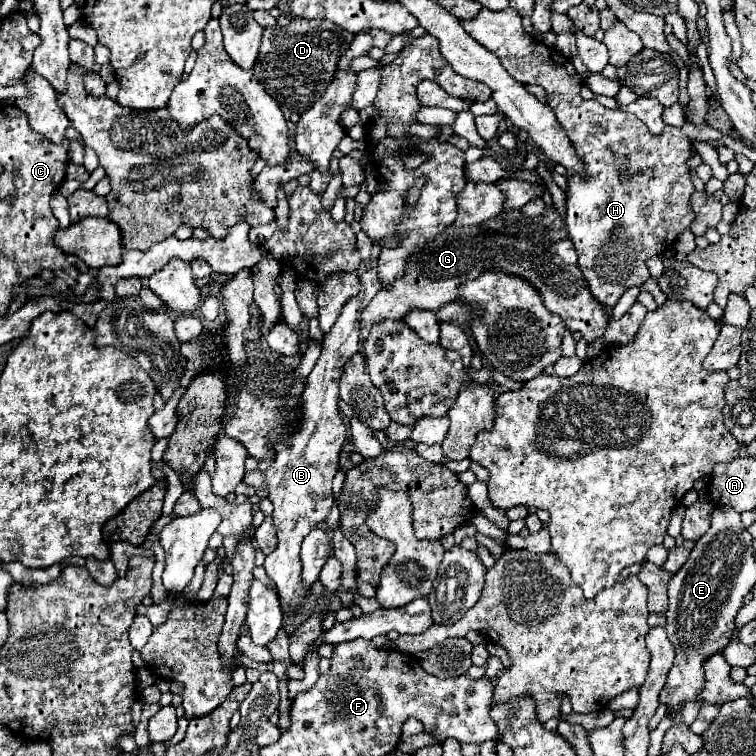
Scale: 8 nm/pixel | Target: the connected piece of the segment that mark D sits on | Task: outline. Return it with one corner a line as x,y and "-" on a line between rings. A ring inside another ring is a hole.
295,18
285,28
277,26
263,30
253,74
277,100
277,104
297,104
299,110
305,110
313,104
313,100
317,100
317,96
321,96
321,92
325,92
329,80
333,80
337,60
345,54
351,42
353,34
329,20

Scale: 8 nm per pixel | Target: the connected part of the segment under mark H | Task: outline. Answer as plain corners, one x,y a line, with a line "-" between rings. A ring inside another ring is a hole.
483,8
475,20
465,20
463,28
467,34
477,40
483,48
493,52
505,70
521,84
537,84
543,86
549,96
549,106
555,110
555,116
563,130
567,132
579,160
585,166
585,174
567,174
567,230
569,238
575,244
579,256
579,268
589,284
589,290
601,304
615,306
621,294
633,286
641,286
649,280
647,260
661,254
669,248
671,242
685,232
695,214
689,206
689,198
695,192
691,184
687,160
691,158
691,140
681,128
667,126
661,136
653,136
645,124
627,112
609,110
599,102
583,100
581,88
583,80
575,72
575,66
555,48
545,46
535,36
529,36
521,26
521,16
513,12
513,8
505,8
501,12
493,12

